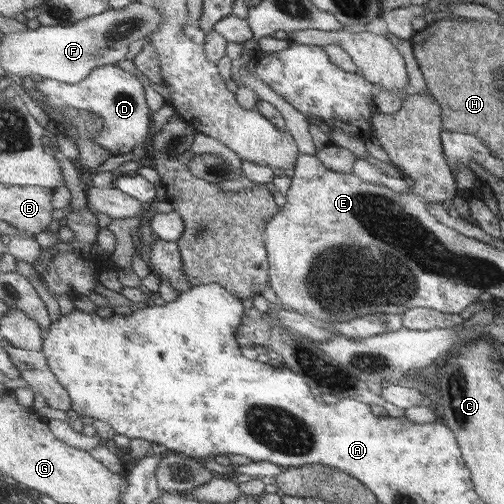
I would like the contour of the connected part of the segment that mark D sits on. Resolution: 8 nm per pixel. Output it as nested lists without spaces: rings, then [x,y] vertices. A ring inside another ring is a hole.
[[[116,65],[99,66],[77,85],[66,84],[58,80],[47,78],[37,82],[38,90],[48,100],[51,108],[85,109],[91,113],[101,115],[105,124],[103,130],[95,136],[95,141],[113,154],[129,155],[135,146],[144,146],[149,132],[151,132],[151,110],[145,100],[145,88],[136,76]]]

